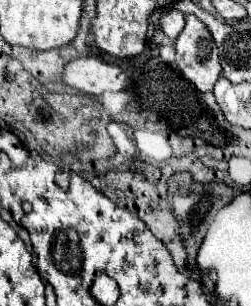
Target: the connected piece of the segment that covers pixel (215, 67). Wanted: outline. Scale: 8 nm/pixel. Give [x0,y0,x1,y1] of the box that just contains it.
[175,16,221,90]

